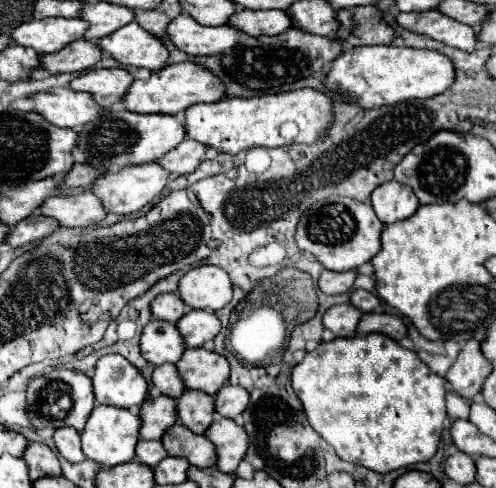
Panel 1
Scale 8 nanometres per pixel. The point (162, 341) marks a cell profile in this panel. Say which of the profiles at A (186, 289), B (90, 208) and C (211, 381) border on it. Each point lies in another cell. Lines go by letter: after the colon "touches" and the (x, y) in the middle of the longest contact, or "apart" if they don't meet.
A: apart
B: apart
C: touches (182, 356)

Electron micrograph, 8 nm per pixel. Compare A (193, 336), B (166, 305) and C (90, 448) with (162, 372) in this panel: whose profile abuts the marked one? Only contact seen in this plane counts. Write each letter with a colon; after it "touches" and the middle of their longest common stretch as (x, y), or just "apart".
A: apart
B: apart
C: apart

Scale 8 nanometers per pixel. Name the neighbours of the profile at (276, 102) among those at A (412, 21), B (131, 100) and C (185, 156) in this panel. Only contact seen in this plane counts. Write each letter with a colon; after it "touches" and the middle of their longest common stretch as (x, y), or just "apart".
A: apart
B: touches (202, 103)
C: touches (196, 142)

